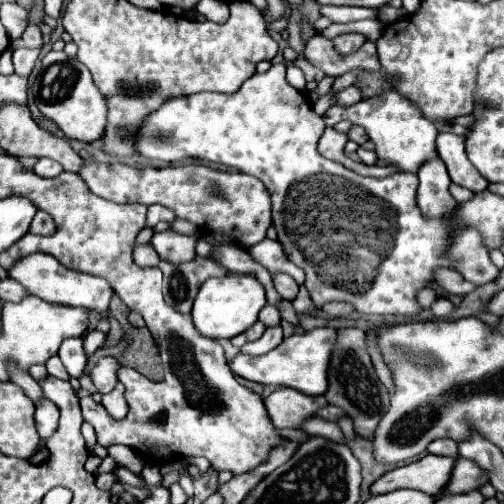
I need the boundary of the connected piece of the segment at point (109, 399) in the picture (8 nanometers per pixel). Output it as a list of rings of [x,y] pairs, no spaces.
[[[118,383],[114,391],[110,391],[108,395],[102,397],[102,405],[106,407],[106,411],[112,417],[124,417],[128,413],[128,403],[124,399],[124,387]]]

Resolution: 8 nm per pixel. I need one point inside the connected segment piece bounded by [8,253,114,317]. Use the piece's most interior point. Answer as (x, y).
(43, 275)

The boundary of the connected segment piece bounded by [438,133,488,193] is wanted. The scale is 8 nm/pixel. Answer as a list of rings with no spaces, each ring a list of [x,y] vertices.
[[[440,133],[438,135],[438,155],[446,163],[450,179],[456,185],[462,185],[474,193],[480,193],[488,187],[488,181],[476,171],[466,155],[464,137],[454,133]]]

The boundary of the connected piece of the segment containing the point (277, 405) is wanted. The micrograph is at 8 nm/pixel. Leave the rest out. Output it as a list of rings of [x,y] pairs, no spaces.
[[[278,389],[264,399],[268,415],[278,429],[298,429],[306,419],[314,417],[328,401],[310,397],[296,389]]]

